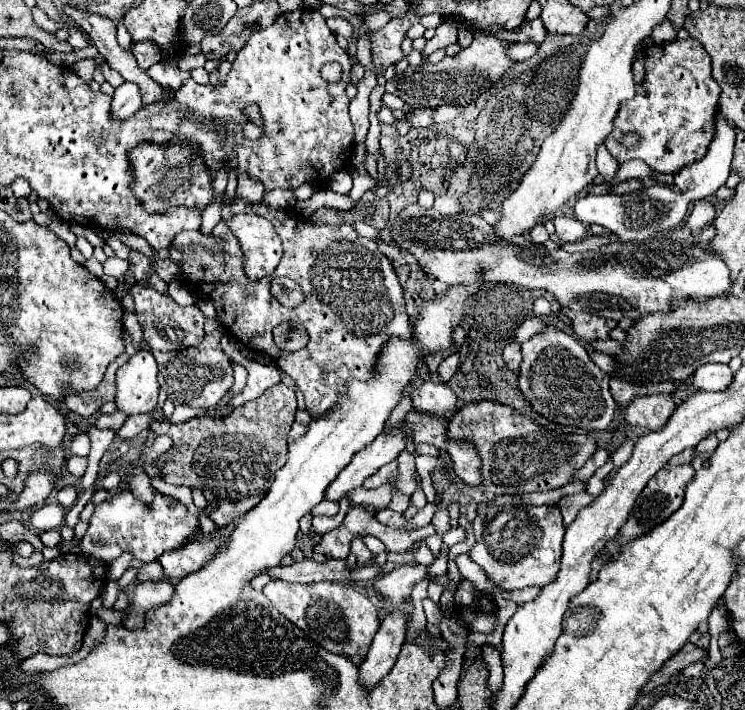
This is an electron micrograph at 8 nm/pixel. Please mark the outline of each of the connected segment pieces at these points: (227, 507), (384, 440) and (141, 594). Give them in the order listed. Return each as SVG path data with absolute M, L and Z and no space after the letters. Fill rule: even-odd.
M279 382L267 388L257 400L245 402L221 420L191 418L183 424L151 424L157 436L167 434L179 446L163 468L165 482L199 488L207 502L217 502L219 508L211 514L211 520L219 528L225 528L245 516L271 488L275 472L287 460L287 434L295 422L295 410L295 392Z
M391 430L389 434L379 434L371 444L367 444L353 460L343 468L343 472L329 484L325 490L325 500L339 502L355 488L363 486L365 478L373 476L381 466L395 460L399 452L405 448L405 432L403 430Z
M169 580L163 582L141 582L131 596L131 604L127 608L127 620L123 622L129 630L143 628L145 614L153 608L167 604L173 598L175 586Z

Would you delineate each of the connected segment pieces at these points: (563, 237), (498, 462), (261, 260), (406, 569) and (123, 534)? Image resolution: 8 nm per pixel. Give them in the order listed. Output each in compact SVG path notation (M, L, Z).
M555 216L555 228L557 228L557 236L563 244L567 242L575 242L581 240L587 234L587 228L575 220L575 218L567 218L567 216Z
M490 400L473 401L463 405L451 418L447 431L449 438L471 440L477 446L477 450L481 452L481 460L483 460L483 468L481 468L483 484L479 484L477 488L465 486L459 478L455 478L453 482L447 480L447 474L445 474L447 454L445 452L441 452L443 470L441 472L437 470L433 474L435 490L443 494L441 506L447 508L449 504L457 502L461 508L459 524L467 530L465 542L455 544L449 550L451 554L449 554L447 578L451 584L459 584L463 580L463 576L455 564L455 558L463 552L469 552L475 546L475 536L473 536L471 524L477 516L477 508L481 504L489 504L497 496L505 496L505 494L515 496L515 494L523 494L523 492L545 492L551 488L563 488L565 484L569 484L573 480L577 470L583 468L583 464L595 454L597 442L589 434L563 434L557 430L547 430L541 424L537 424L535 420L527 418L525 414L513 410L511 406L497 404Z
M237 214L229 222L245 254L247 274L273 274L281 260L281 240L269 220L257 214Z
M397 566L393 572L377 578L375 590L387 596L395 606L411 596L411 590L417 582L429 576L429 566Z
M129 490L115 492L111 498L95 506L93 518L89 522L89 530L81 540L63 540L59 544L61 552L73 552L75 548L81 548L83 554L91 554L99 560L105 560L107 564L113 562L123 552L131 552L137 560L153 562L157 560L165 550L175 550L193 534L199 520L187 512L187 508L163 494L157 494L151 506L141 504L135 500L135 496Z

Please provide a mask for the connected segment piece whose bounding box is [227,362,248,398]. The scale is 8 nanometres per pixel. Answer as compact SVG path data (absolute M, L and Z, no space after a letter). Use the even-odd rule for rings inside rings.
M236 362L233 363L233 372L234 372L234 384L227 393L227 396L229 396L230 398L242 392L243 388L247 383L247 375L248 375L245 368L243 368L243 366L241 366Z

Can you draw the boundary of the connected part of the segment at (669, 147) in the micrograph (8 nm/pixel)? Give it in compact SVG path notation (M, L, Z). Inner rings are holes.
M689 38L653 44L645 52L645 80L637 84L635 98L621 104L605 146L619 164L639 158L655 172L675 174L683 166L705 156L707 146L715 136L719 94L721 88L711 78L709 54L697 40ZM701 110L705 110L707 116ZM623 132L639 132L641 144L635 150L623 150L619 146Z

